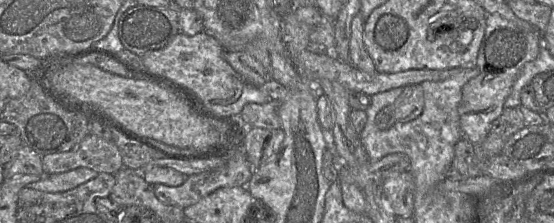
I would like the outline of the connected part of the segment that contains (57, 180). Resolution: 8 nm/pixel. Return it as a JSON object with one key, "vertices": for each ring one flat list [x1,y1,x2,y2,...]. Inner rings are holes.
{"vertices":[[77,168,63,173,44,175,27,187,43,192,65,192,97,177,97,175,98,173,92,169]]}

